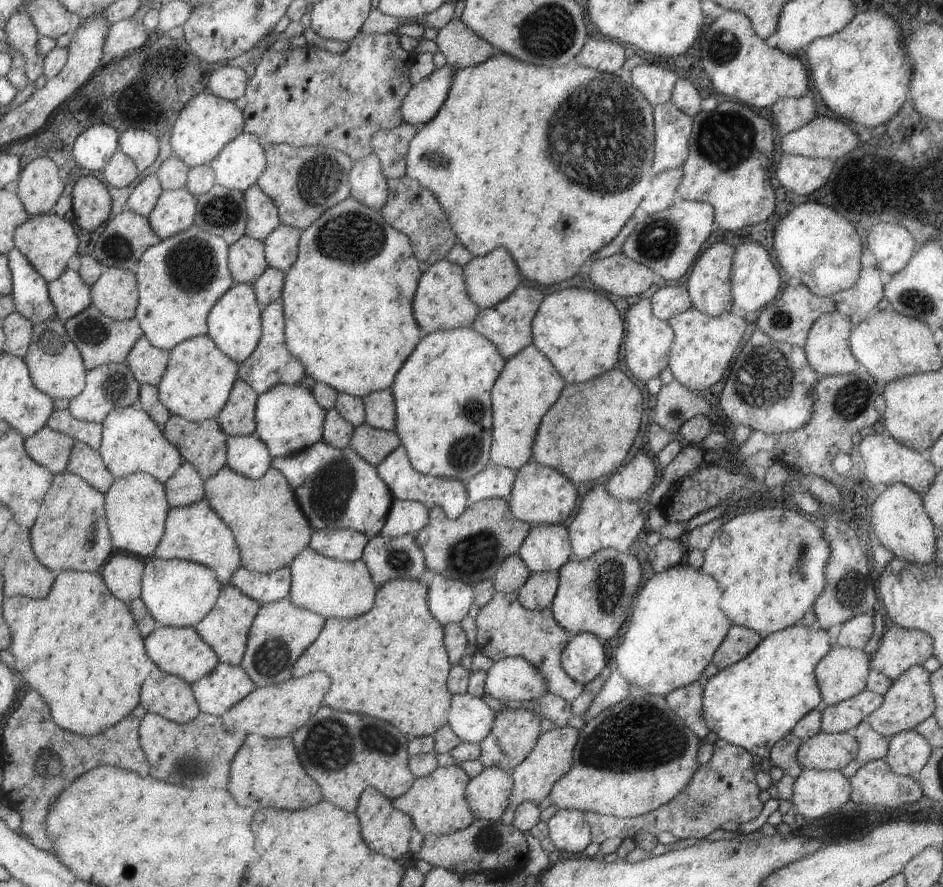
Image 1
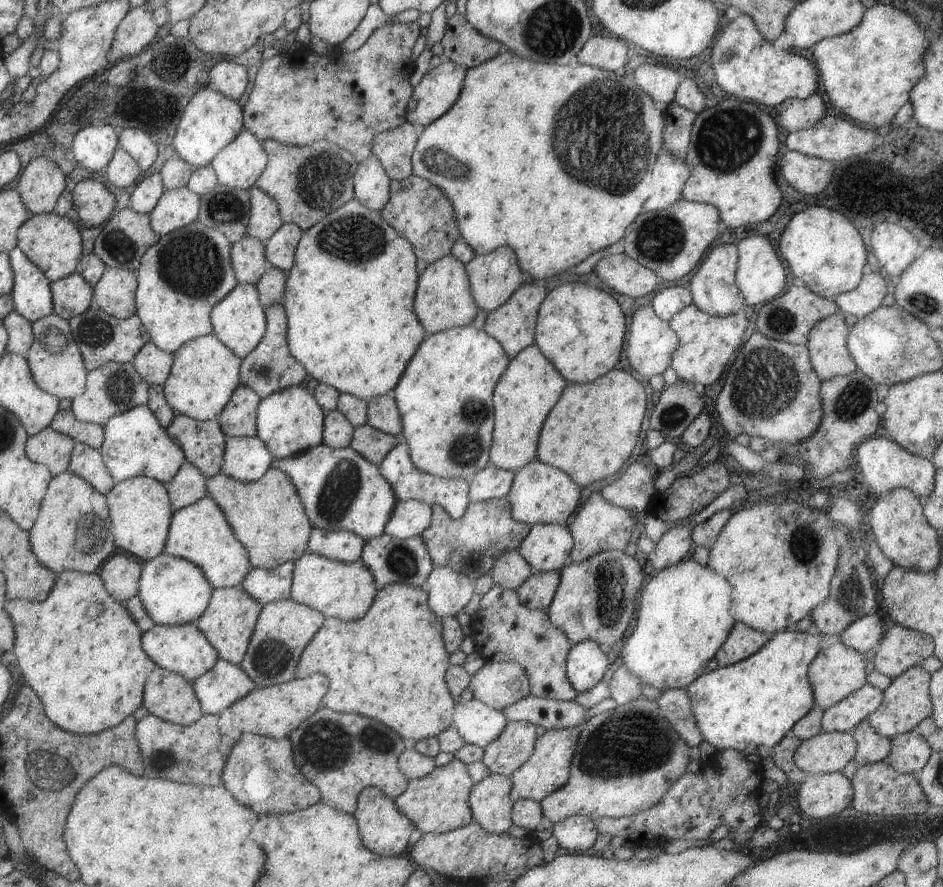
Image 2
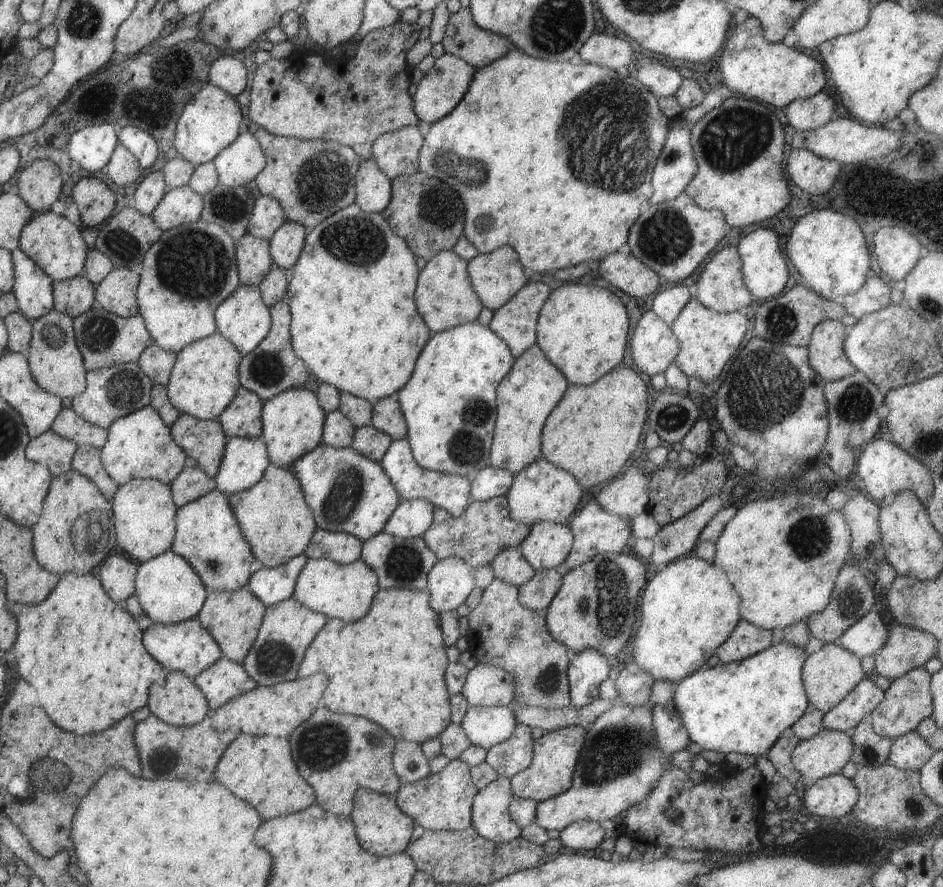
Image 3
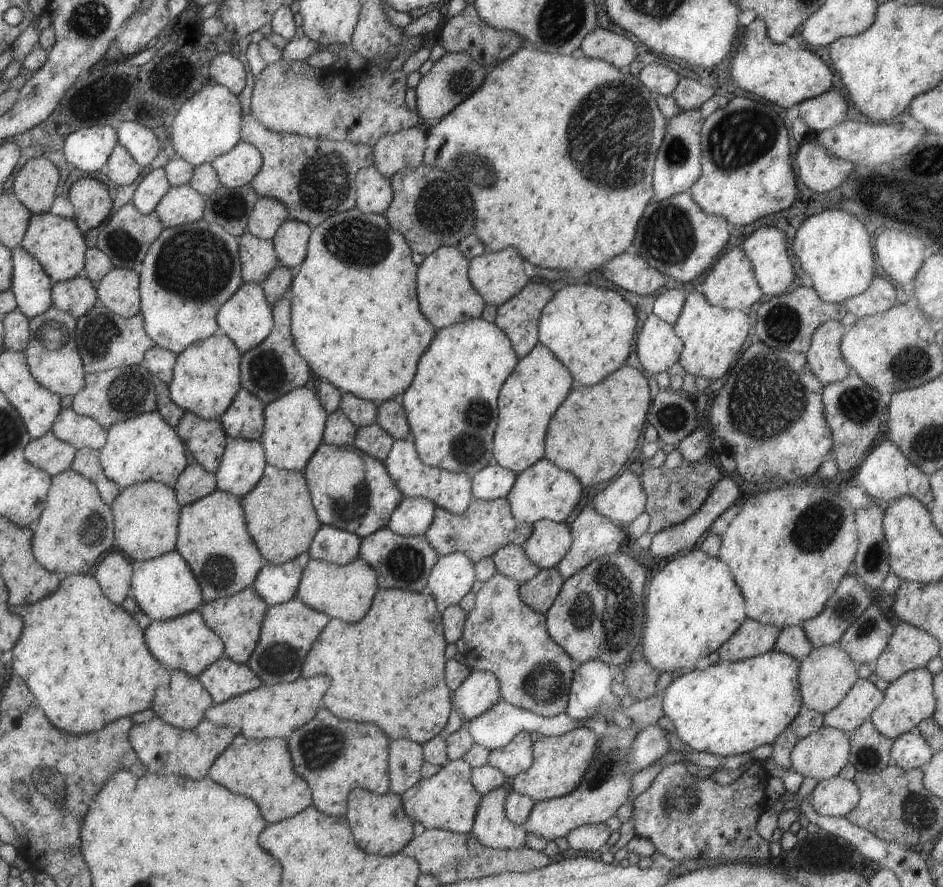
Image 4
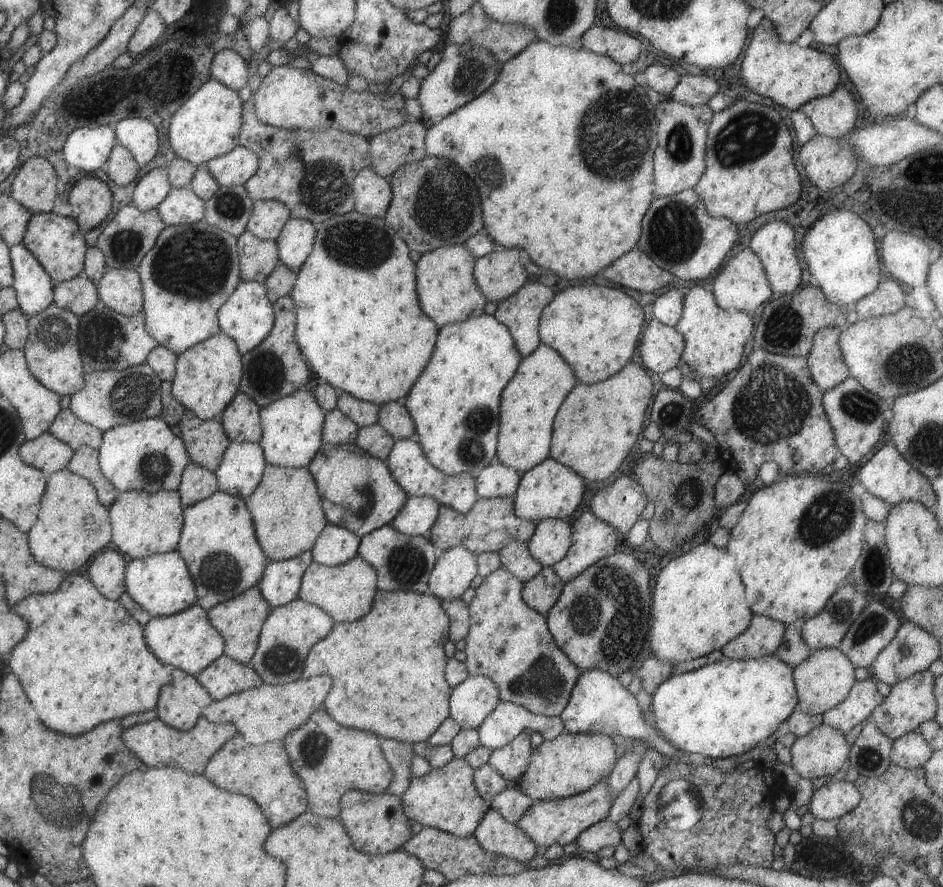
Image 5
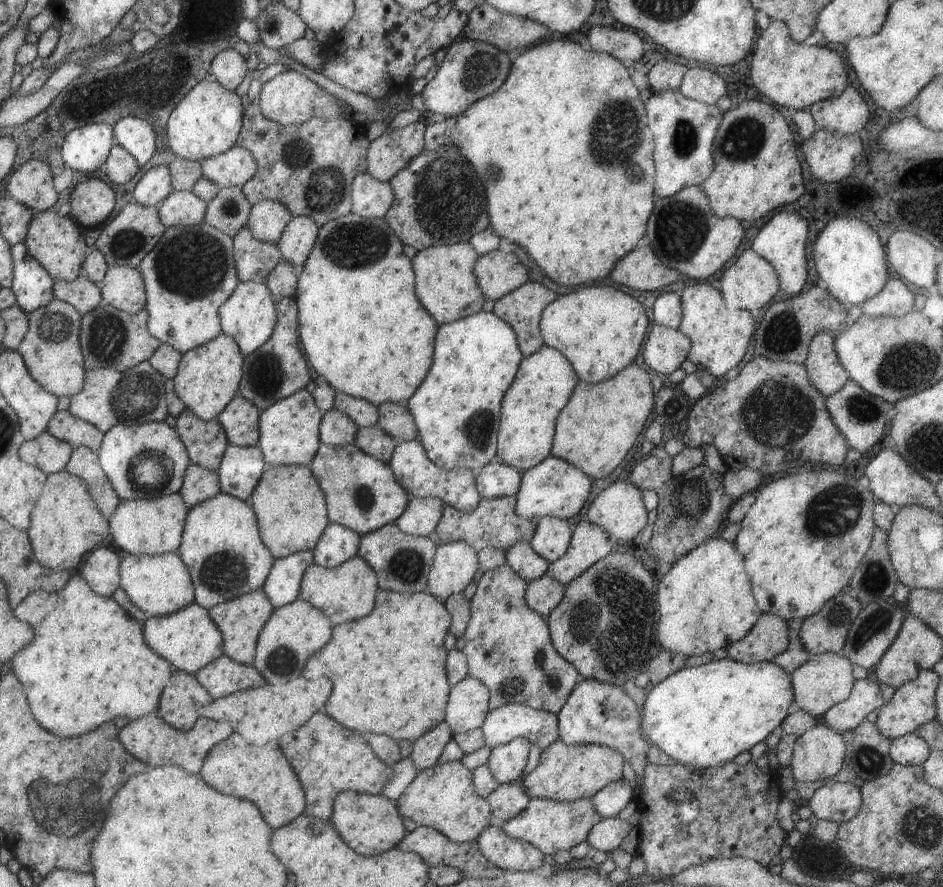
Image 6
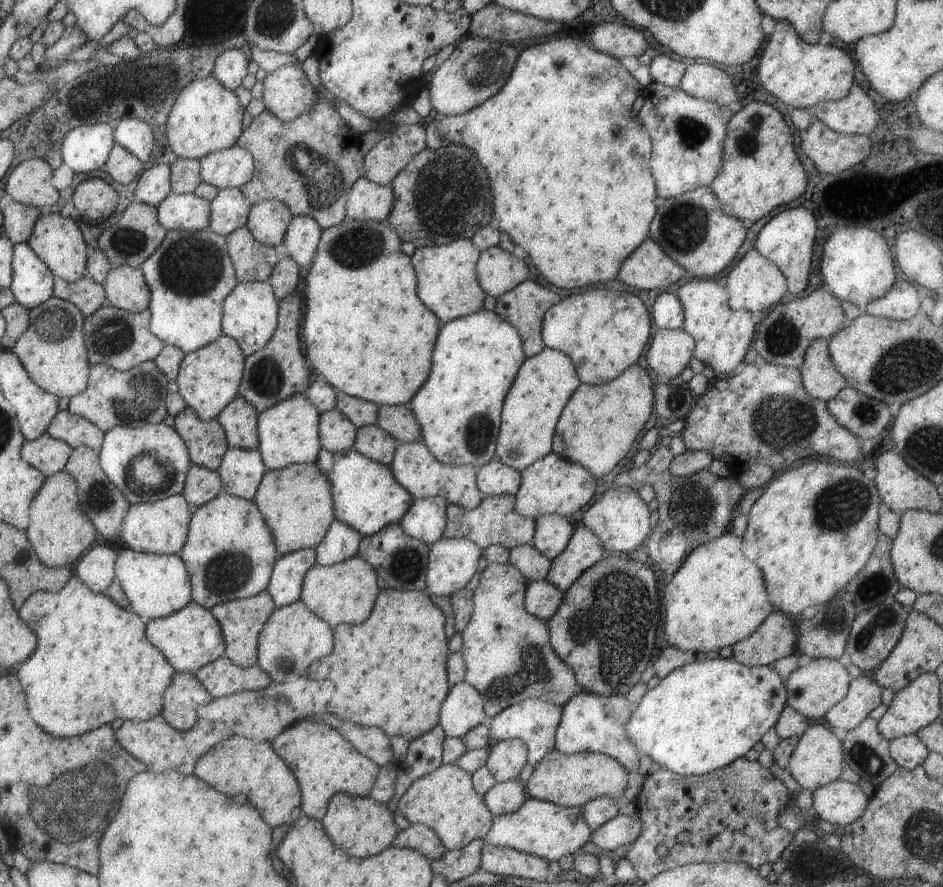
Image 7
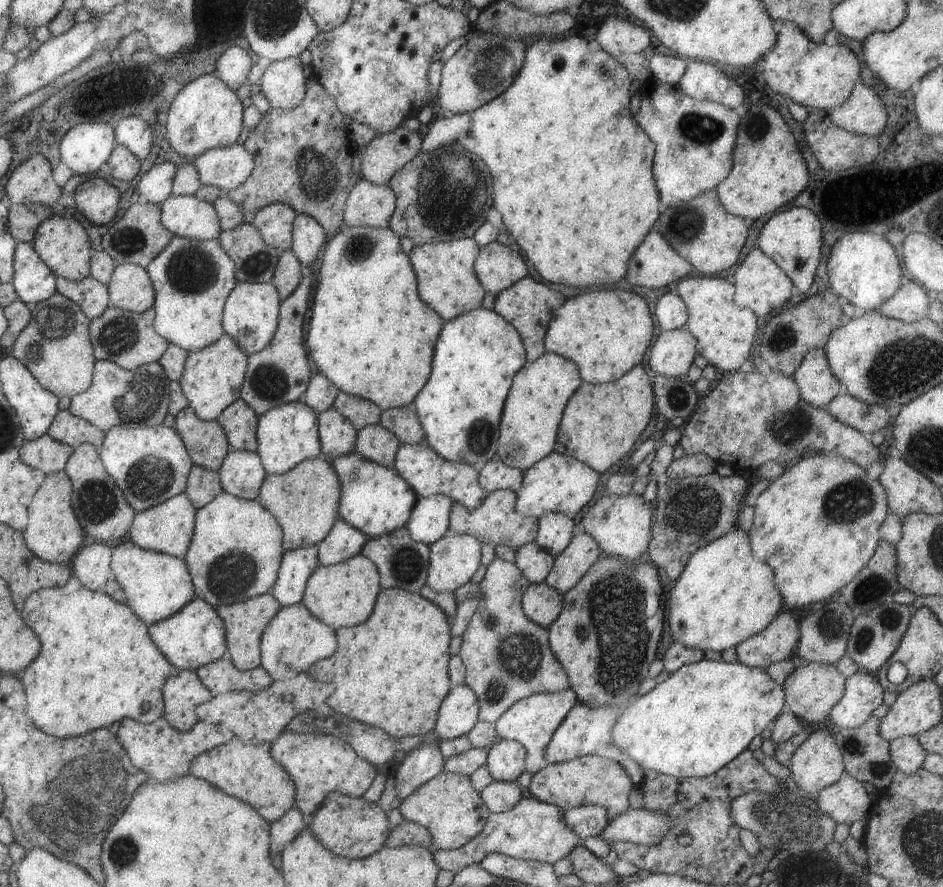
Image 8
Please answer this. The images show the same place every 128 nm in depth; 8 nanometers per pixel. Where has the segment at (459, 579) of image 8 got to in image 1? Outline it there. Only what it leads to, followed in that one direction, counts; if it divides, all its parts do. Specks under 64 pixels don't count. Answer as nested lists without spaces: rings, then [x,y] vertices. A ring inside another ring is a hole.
[[[433,573],[427,588],[427,604],[433,618],[441,625],[459,623],[474,603],[472,587]]]

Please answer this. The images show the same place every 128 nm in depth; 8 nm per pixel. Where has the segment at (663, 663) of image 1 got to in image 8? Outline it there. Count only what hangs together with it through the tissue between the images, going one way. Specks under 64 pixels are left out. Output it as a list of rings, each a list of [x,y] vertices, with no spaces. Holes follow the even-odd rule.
[[[741,530],[724,534],[691,554],[665,596],[673,641],[702,651],[720,652],[761,632],[781,611],[773,571],[751,558],[749,537]]]

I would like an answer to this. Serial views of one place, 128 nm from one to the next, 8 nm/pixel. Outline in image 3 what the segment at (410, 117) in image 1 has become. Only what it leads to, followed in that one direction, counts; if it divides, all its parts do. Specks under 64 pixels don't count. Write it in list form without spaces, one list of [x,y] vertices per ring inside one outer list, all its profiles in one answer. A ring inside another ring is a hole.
[[[444,52],[442,56],[436,58],[433,66],[423,74],[412,95],[412,109],[418,120],[431,124],[451,112],[465,94],[474,72],[475,69],[471,65],[449,53]]]

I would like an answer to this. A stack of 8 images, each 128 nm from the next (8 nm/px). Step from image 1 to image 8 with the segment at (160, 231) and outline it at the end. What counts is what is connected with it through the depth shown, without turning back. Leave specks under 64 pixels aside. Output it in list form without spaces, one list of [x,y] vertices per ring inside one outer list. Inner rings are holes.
[[[169,195],[161,204],[161,224],[172,235],[179,235],[180,237],[197,239],[204,241],[205,239],[218,238],[220,231],[216,212],[214,211],[212,203],[203,202],[193,195]]]

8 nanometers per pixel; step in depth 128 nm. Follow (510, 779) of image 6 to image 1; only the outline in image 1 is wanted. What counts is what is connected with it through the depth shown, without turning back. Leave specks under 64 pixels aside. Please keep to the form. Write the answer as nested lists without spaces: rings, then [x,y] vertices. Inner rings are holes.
[[[501,709],[494,711],[494,719],[487,736],[478,742],[480,746],[479,760],[484,767],[496,766],[505,772],[511,772],[530,752],[539,735],[540,718],[530,709]]]

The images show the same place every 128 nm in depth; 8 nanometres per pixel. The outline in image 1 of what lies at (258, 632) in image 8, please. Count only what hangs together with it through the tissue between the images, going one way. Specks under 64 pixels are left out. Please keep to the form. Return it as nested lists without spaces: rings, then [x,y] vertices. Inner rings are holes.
[[[223,584],[213,608],[192,627],[199,634],[201,640],[213,649],[218,662],[233,666],[239,665],[246,649],[249,627],[259,607],[260,602],[245,596],[233,585]]]

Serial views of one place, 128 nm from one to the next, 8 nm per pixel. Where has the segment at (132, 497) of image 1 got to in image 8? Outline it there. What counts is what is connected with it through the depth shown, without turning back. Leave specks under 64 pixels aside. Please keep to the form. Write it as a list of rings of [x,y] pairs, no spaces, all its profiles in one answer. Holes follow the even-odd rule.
[[[179,493],[157,506],[136,512],[128,528],[129,541],[142,549],[183,558],[193,534],[195,513],[187,495]]]

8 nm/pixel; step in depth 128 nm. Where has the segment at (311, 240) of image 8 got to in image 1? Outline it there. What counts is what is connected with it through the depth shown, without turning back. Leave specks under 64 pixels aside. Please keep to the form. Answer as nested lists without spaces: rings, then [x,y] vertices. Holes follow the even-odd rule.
[[[279,224],[262,240],[269,267],[285,272],[295,262],[301,231]]]

